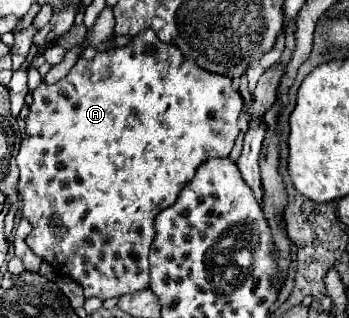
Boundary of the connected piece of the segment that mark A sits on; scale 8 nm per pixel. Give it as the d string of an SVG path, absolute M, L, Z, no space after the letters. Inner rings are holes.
M143 30L131 42L123 48L113 48L107 52L99 52L93 60L79 58L77 64L71 68L71 72L59 80L57 84L45 84L41 82L39 88L33 90L33 104L29 108L29 118L27 118L27 136L21 142L21 150L17 154L17 166L21 170L19 176L19 194L23 198L23 218L27 218L33 224L33 232L25 238L29 248L41 256L45 262L49 262L59 274L65 274L73 280L77 280L85 296L97 296L101 300L113 298L113 296L123 296L131 294L137 290L145 290L149 286L149 248L151 240L155 238L155 216L163 210L169 208L181 188L189 184L189 180L195 176L199 164L211 160L211 158L223 158L229 156L237 136L239 136L239 116L243 112L243 98L241 94L233 88L229 76L215 76L213 72L207 72L199 68L193 60L187 60L175 46L161 42L155 32Z

